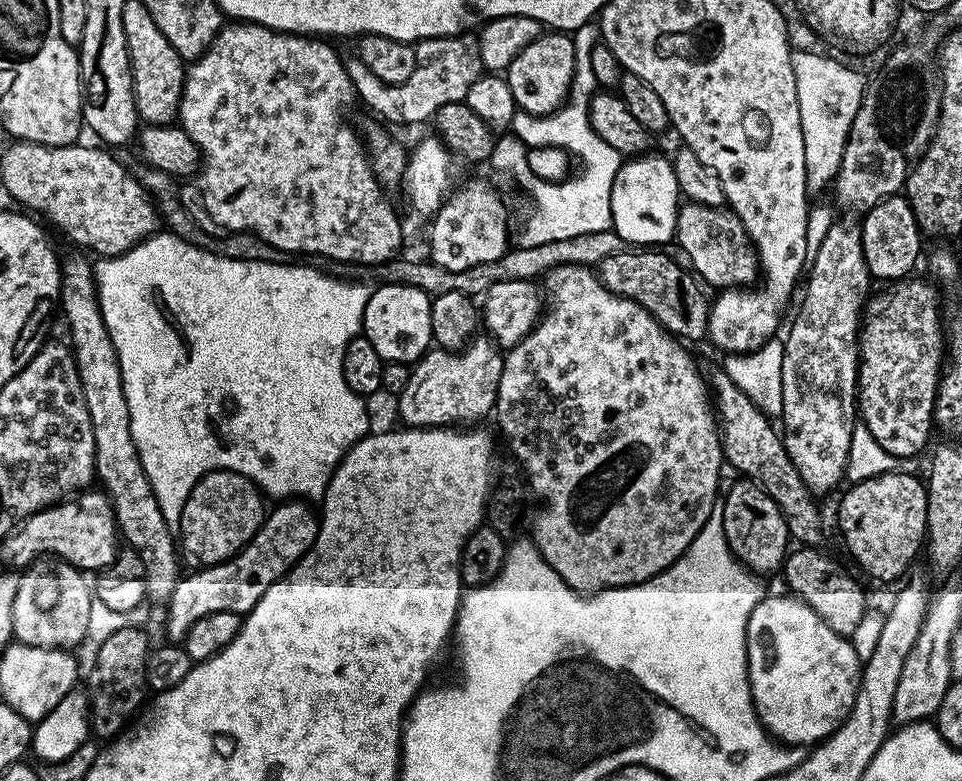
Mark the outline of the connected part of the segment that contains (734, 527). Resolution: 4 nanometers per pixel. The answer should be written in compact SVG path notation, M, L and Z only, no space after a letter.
M739 478L727 488L719 505L722 510L722 530L726 534L726 542L736 559L757 577L765 578L771 572L779 573L784 566L784 559L790 551L788 527L782 518L782 510L762 490L760 484L755 484L747 478Z

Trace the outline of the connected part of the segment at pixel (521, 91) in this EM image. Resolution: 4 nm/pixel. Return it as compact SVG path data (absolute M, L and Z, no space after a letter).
M559 30L545 31L526 50L522 50L510 62L506 79L510 94L514 94L517 109L535 116L548 116L557 112L568 98L574 78L574 42L571 35Z

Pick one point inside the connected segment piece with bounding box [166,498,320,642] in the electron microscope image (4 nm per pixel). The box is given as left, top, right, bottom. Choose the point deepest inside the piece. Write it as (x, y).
(287, 534)

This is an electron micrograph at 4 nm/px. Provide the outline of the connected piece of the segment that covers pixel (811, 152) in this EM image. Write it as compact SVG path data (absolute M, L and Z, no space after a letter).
M797 51L792 57L792 65L798 90L802 142L806 150L808 190L809 193L816 194L836 179L852 123L864 97L866 80L854 69L847 68L828 56L819 56L816 52Z

